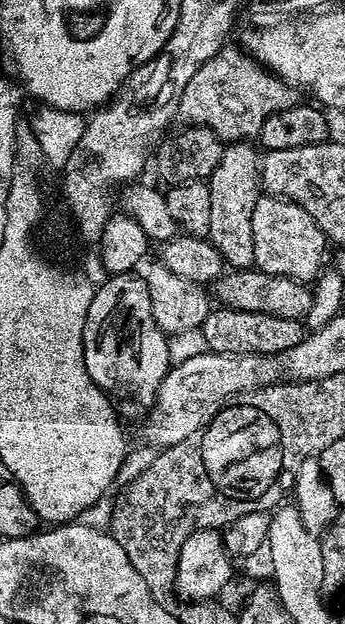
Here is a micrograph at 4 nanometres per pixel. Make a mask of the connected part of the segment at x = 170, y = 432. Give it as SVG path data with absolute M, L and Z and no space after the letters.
M201 353L184 359L179 366L178 363L171 365L160 384L158 397L152 407L154 418L158 421L154 434L158 437L159 447L165 448L180 444L180 440L188 440L188 436L218 417L223 406L231 400L279 381L280 362L277 357L265 354Z

